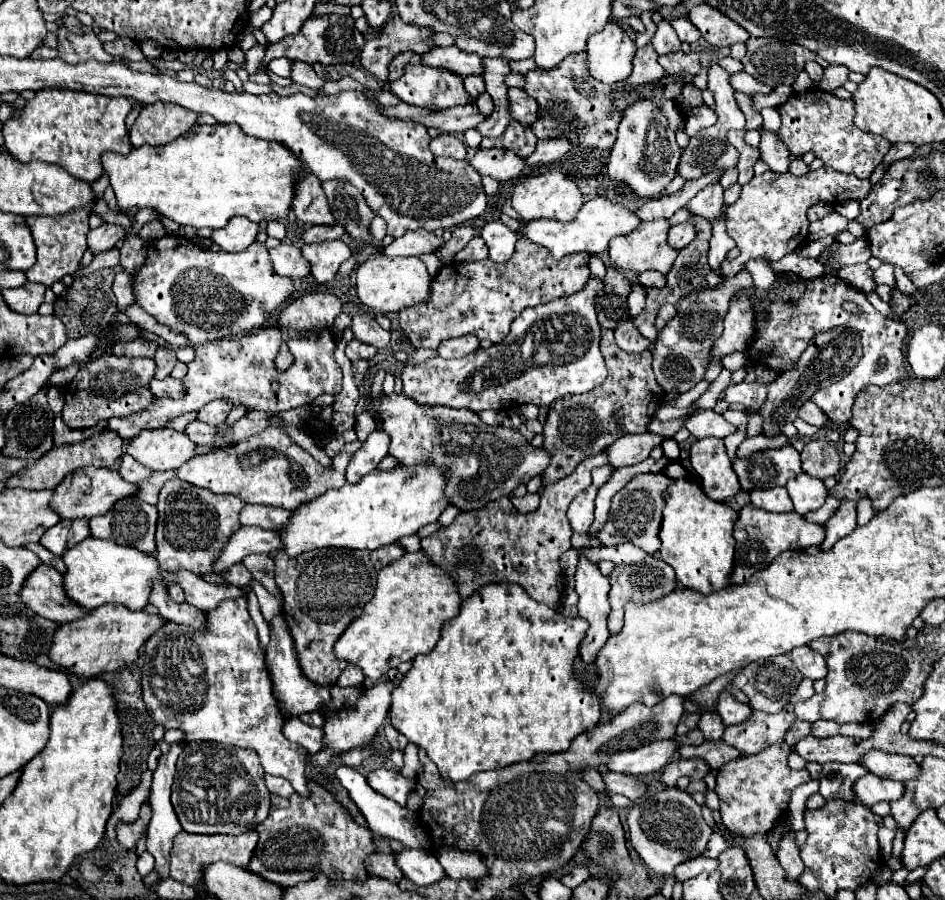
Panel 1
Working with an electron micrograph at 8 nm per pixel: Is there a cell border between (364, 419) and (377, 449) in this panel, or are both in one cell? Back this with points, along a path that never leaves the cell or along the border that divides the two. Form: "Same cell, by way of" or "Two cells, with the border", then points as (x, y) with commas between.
Two cells, with the border (361, 443), (365, 443), (366, 439), (368, 439), (368, 435), (377, 430)

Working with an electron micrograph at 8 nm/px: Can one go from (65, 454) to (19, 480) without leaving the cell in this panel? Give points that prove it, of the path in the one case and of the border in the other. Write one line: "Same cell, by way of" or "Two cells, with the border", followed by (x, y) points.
Same cell, by way of (43, 470)

